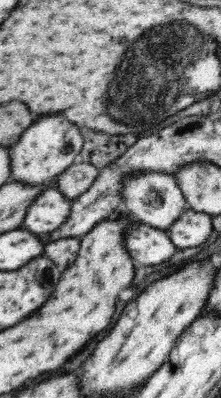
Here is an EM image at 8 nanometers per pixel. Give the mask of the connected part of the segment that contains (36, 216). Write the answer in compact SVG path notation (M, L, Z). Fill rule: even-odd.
M47 188L40 191L39 197L28 207L25 225L21 227L27 227L27 230L37 235L58 230L66 222L71 206L73 201L65 198L59 190Z

